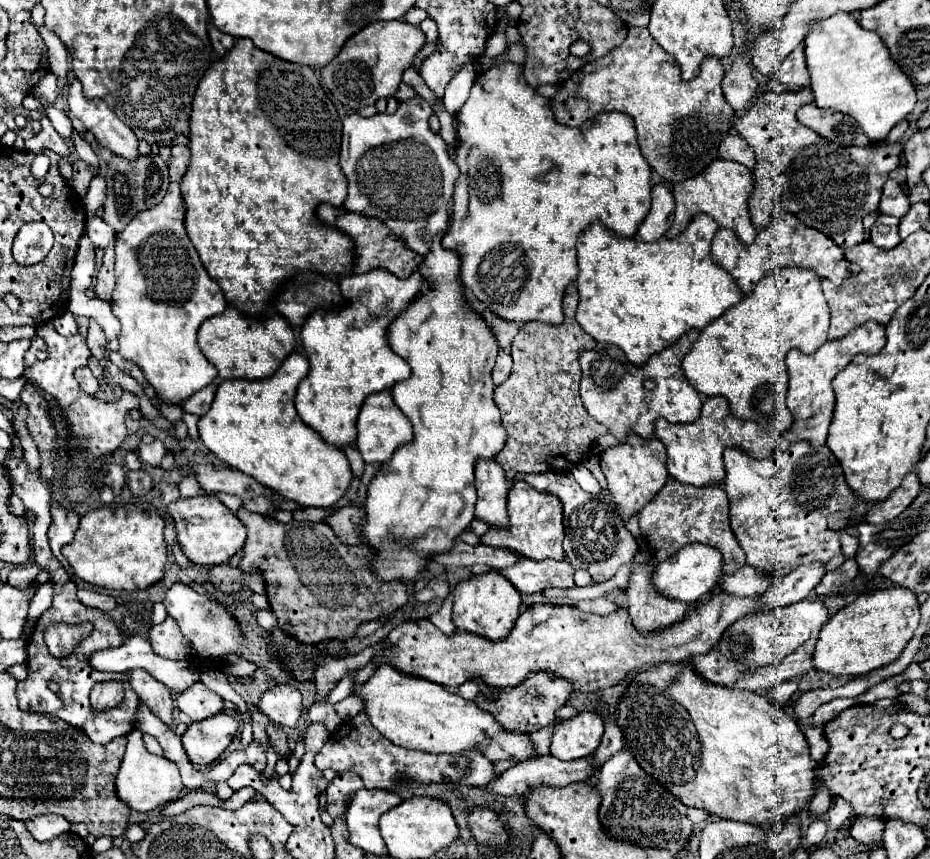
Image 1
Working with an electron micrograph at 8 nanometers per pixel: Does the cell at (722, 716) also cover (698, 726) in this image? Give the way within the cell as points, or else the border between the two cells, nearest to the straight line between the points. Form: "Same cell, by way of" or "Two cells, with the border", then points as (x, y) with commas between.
Same cell, by way of (720, 734)

